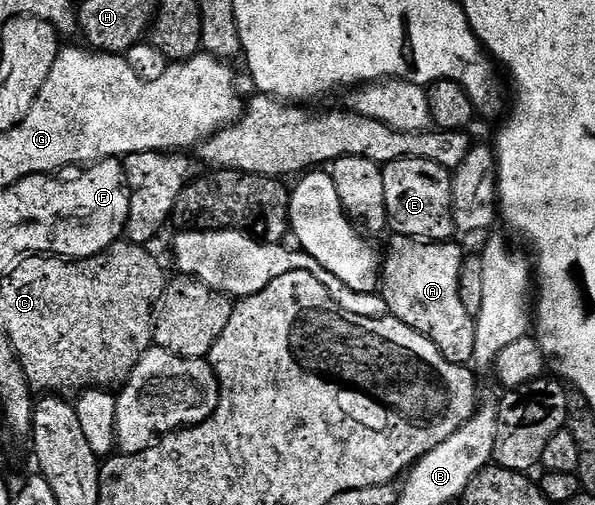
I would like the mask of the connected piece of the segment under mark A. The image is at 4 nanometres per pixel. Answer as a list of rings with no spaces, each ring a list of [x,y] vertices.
[[[393,234],[388,243],[388,252],[382,255],[382,270],[380,273],[379,294],[384,296],[388,306],[388,315],[400,319],[410,329],[425,335],[451,363],[471,364],[474,360],[474,345],[476,344],[476,320],[462,306],[462,297],[458,297],[458,281],[460,270],[466,258],[466,251],[456,244],[456,241],[425,241],[411,239],[405,235]]]

